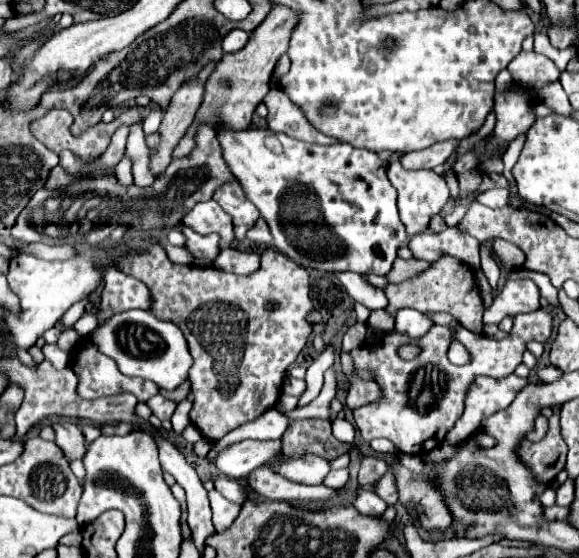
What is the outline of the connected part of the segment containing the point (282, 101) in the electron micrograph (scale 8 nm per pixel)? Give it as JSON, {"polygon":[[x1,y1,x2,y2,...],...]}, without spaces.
{"polygon":[[272,88,272,92,268,92,266,106,268,106,266,122,272,132,284,132,296,140,310,142,310,144,338,144,338,142,342,142,338,138,326,136,326,134,318,132,316,128,312,128,308,124,308,120,304,118,304,114,288,100,288,96,284,96,284,92,280,92,280,88]]}

